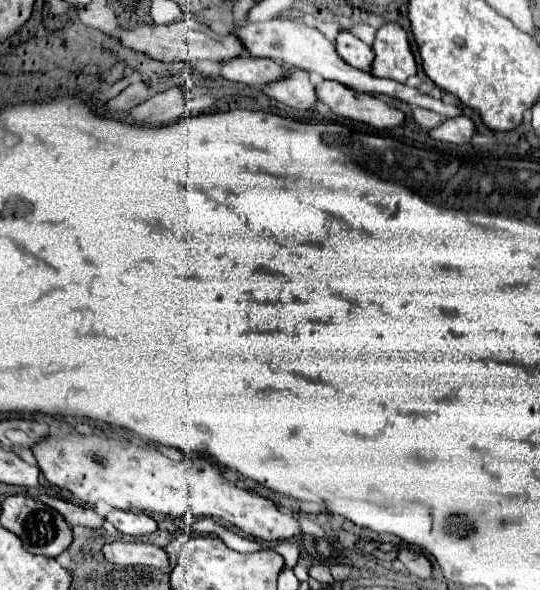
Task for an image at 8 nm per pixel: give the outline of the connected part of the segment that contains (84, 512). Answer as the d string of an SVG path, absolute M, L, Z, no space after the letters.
M38 495L38 499L42 499L42 503L54 507L54 509L58 509L64 515L66 523L84 525L84 527L90 527L90 529L98 529L104 523L104 517L98 515L98 511L94 507L82 507L82 505L66 503L66 501L50 497L50 495Z

